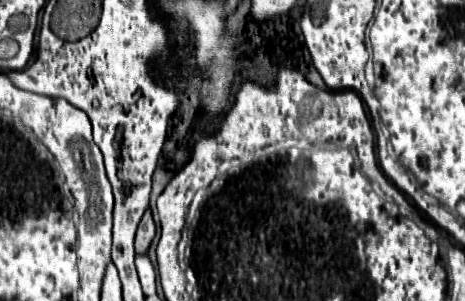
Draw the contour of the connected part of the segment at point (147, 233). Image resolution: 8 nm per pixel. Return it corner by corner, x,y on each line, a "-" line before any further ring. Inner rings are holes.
146,210
142,220
140,220
138,232
136,232
136,252
146,252
154,234
156,234
156,226
154,226
154,220
152,220
152,212

